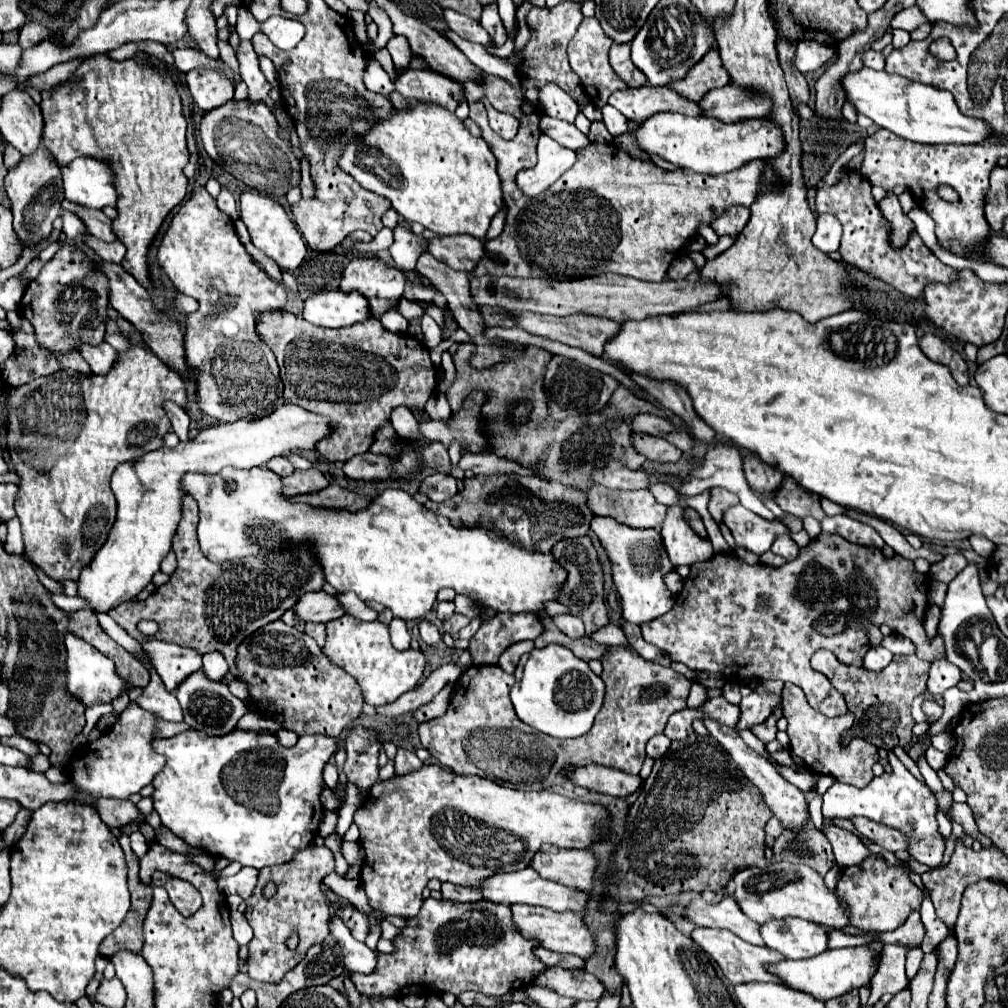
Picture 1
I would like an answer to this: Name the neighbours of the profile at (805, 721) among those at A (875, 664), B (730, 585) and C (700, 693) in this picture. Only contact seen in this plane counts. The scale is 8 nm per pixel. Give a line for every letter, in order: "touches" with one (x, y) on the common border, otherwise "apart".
A: apart
B: touches (810, 704)
C: apart

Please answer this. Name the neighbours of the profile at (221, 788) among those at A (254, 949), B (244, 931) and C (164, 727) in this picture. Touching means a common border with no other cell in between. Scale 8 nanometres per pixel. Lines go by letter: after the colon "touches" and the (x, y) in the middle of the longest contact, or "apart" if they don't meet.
A: touches (289, 860)
B: apart
C: touches (175, 734)

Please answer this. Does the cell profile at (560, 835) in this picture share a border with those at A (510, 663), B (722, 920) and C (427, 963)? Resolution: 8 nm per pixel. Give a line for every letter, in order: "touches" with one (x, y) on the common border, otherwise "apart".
A: apart
B: apart
C: touches (418, 911)

